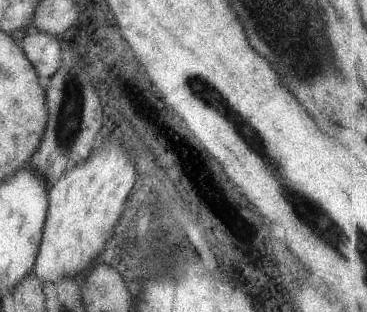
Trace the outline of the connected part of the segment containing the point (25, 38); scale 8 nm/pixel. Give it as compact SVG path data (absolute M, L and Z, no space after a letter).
M30 29L19 35L17 40L37 76L49 78L57 72L59 43L56 36Z

